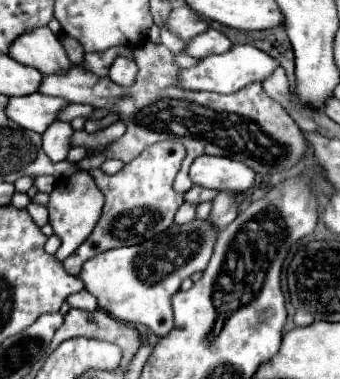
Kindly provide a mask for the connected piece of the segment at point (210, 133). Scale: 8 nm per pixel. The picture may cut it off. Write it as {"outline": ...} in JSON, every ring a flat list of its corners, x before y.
{"outline":[[142,43,136,47,136,57,138,75,130,87,118,87,108,77,96,77,84,67,72,67,62,75,44,75,40,87,44,95,64,97,70,103,88,103,96,109,106,109,110,113,116,113,126,123,126,133,116,143,106,147,104,153,88,155,78,161,76,165,80,169,96,169,106,159,120,159,122,163,130,163,148,145,178,139,184,143,188,155,175,177,174,190,184,193,192,187,188,169,198,155,226,155,238,159,240,163,246,163,258,175,286,173,302,161,308,143,300,127,282,109,280,103,264,93,260,83,252,83,234,95,182,91,182,87,176,87,182,69,174,63,176,55,170,53,164,45]]}

